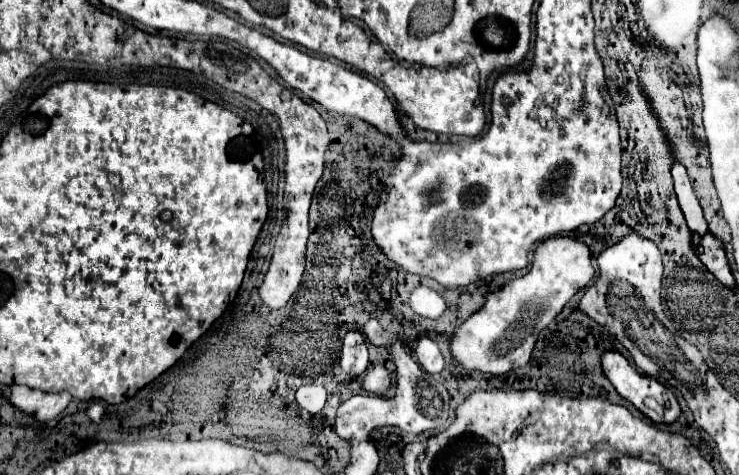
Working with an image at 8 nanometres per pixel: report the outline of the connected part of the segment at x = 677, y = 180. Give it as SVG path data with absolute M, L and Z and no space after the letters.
M678 161L672 163L672 179L674 179L674 191L678 195L678 203L680 203L680 209L686 217L686 223L690 227L690 231L698 233L698 235L706 235L708 233L708 225L704 221L704 215L702 215L702 209L700 209L700 203L696 199L696 193L694 193L694 187L688 179L688 173L686 173L686 167Z

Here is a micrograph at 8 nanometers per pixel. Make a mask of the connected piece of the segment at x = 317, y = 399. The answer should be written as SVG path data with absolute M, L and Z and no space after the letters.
M311 382L302 385L295 394L296 401L303 409L312 414L320 413L327 401L323 385Z

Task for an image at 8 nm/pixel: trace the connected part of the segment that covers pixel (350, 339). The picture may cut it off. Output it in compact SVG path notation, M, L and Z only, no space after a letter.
M358 331L346 333L340 353L340 365L348 375L356 376L366 371L369 365L369 353L362 333Z

